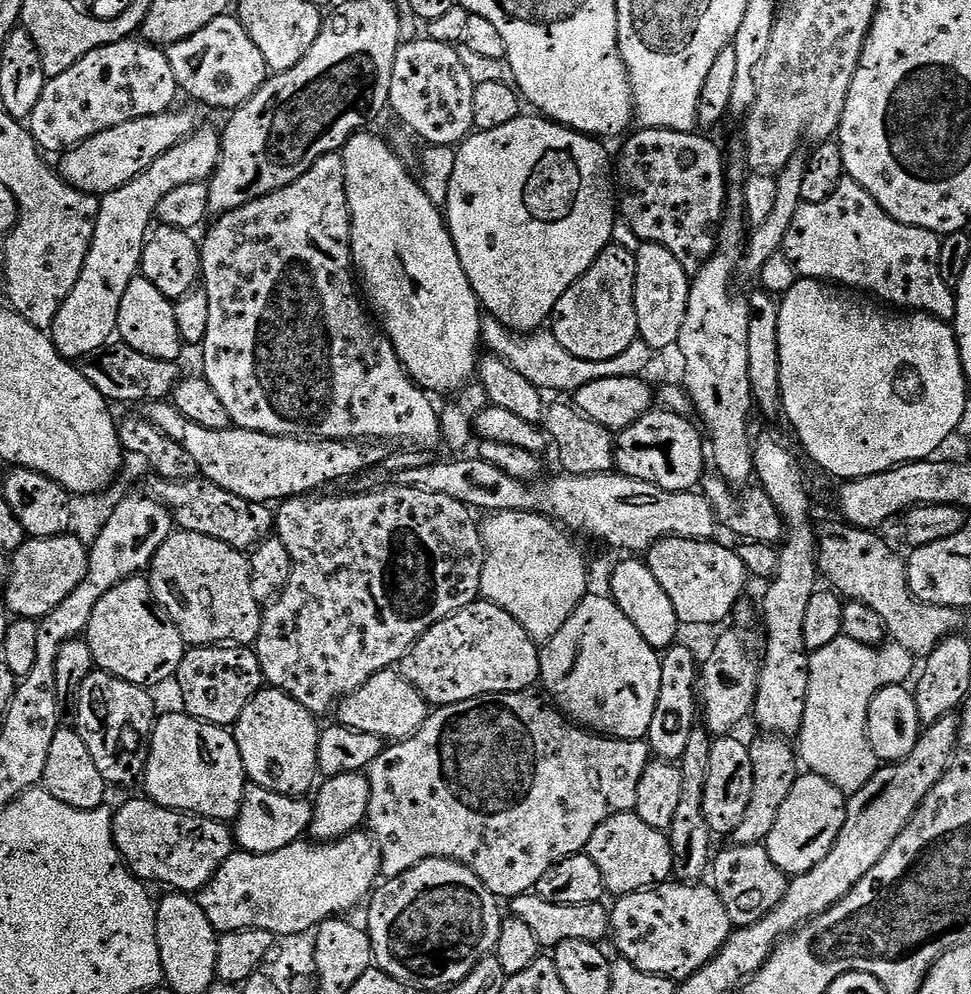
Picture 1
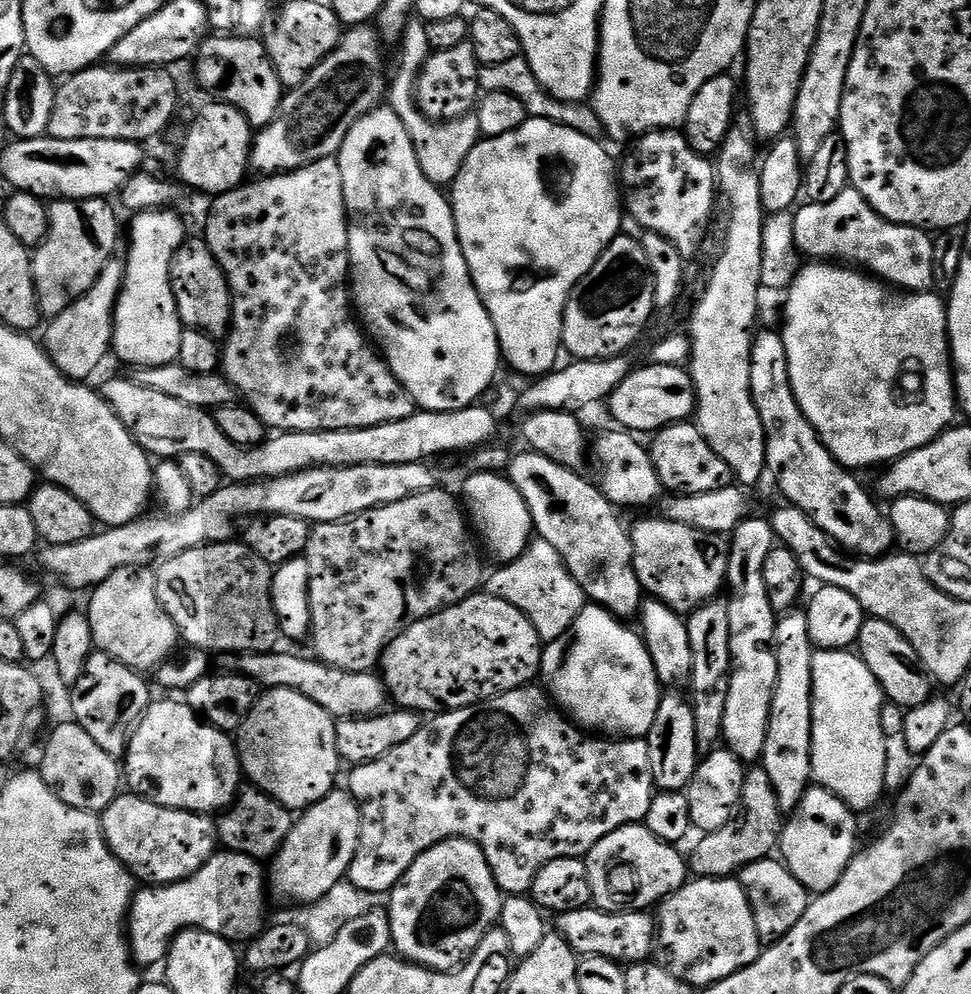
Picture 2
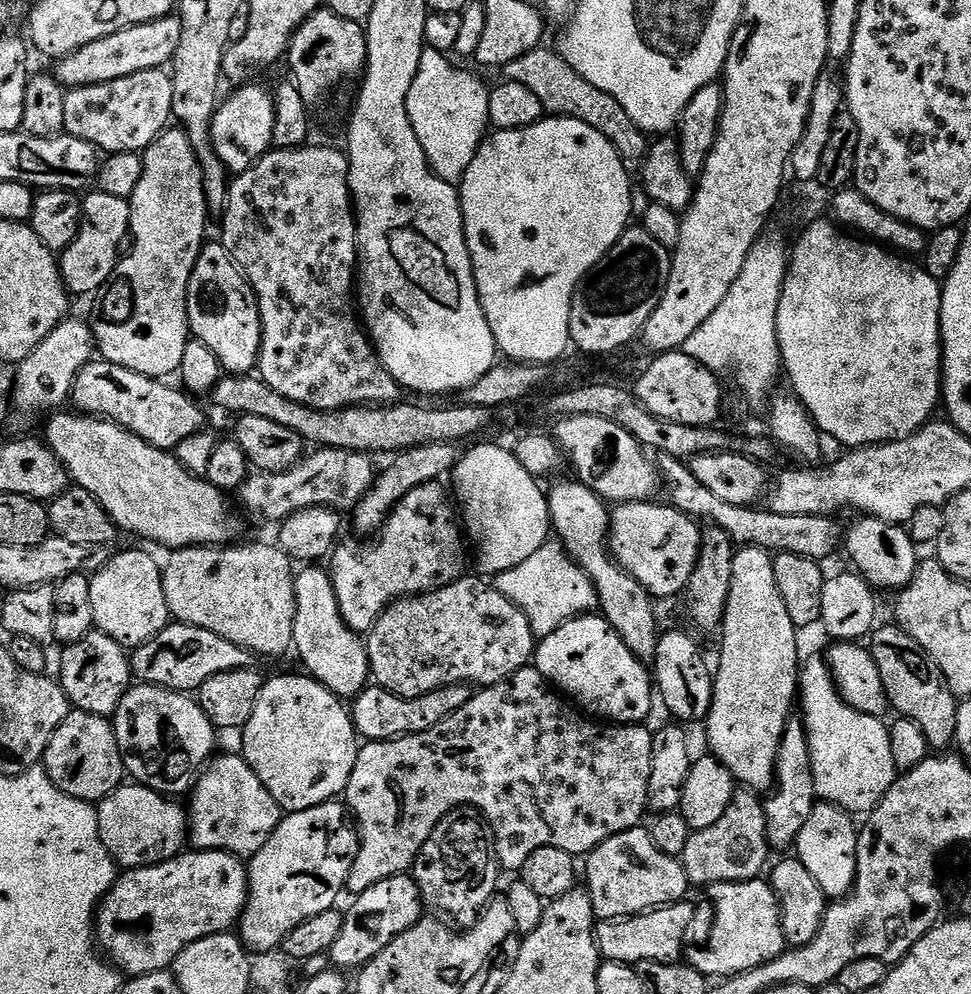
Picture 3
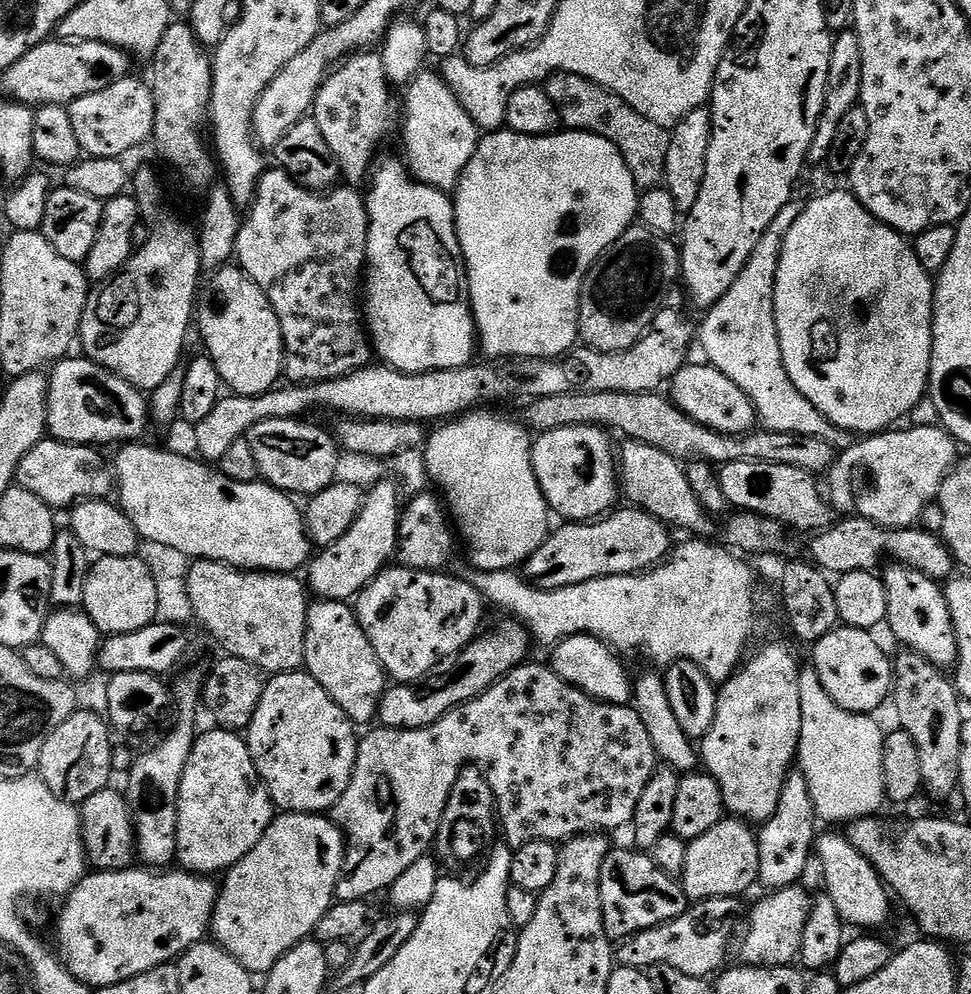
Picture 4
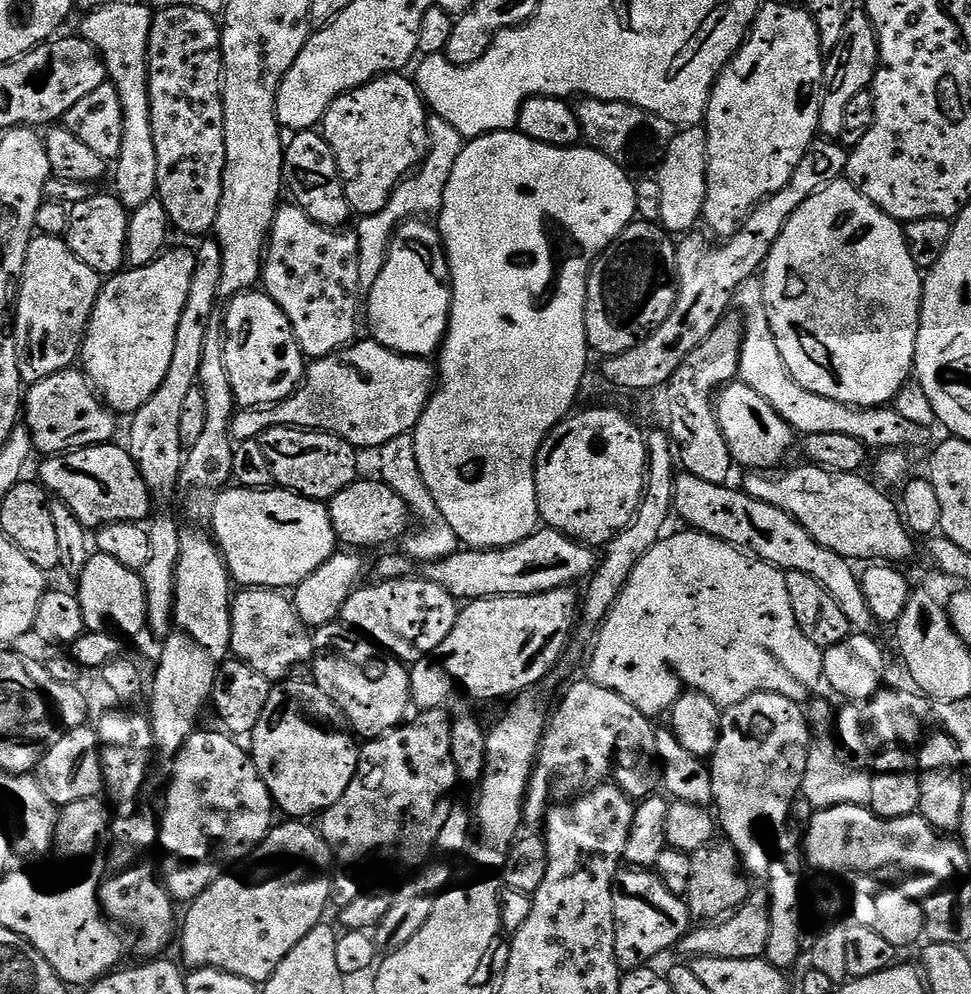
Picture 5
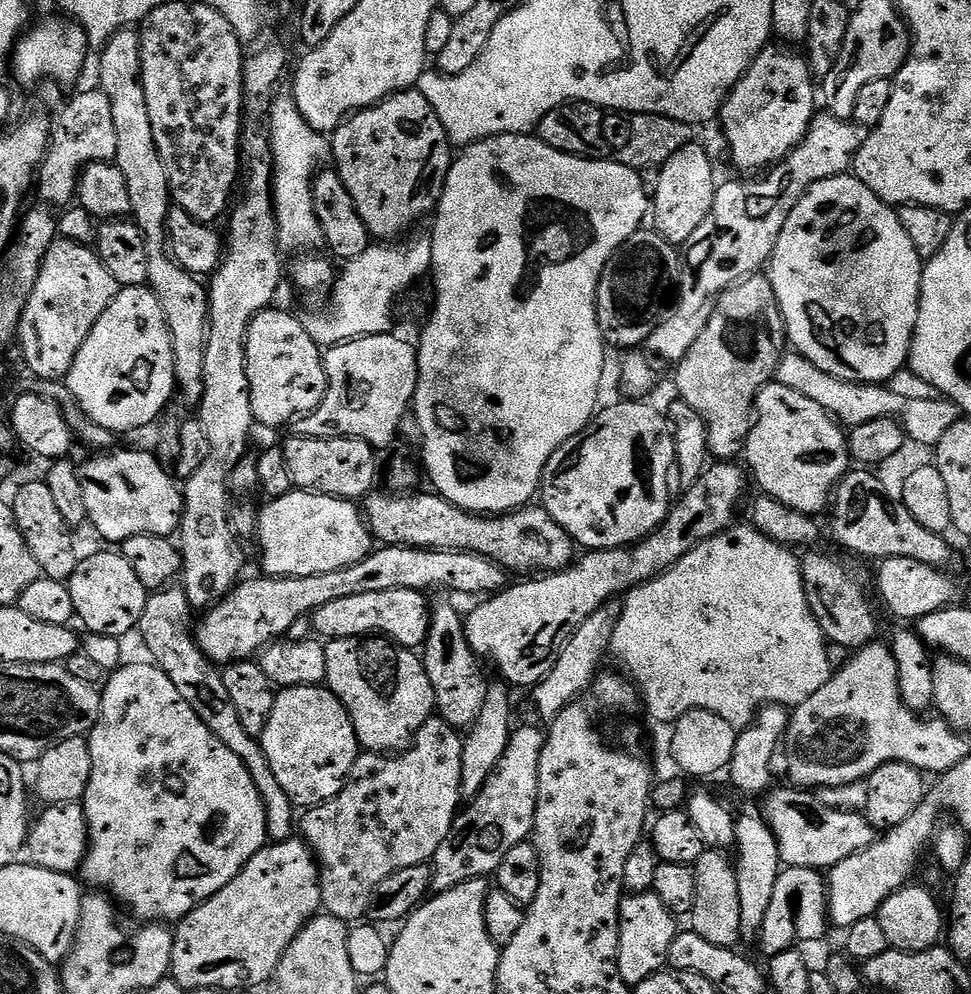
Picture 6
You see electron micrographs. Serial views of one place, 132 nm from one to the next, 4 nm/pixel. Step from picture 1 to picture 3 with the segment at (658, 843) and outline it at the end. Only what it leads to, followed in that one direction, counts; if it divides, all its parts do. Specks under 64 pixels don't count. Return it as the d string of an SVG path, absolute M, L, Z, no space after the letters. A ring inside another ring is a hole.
M637 826L622 834L614 834L599 844L586 857L588 884L586 890L600 920L625 920L628 916L641 916L653 908L677 904L689 894L686 870L675 856L662 854L654 846L654 838L647 827Z

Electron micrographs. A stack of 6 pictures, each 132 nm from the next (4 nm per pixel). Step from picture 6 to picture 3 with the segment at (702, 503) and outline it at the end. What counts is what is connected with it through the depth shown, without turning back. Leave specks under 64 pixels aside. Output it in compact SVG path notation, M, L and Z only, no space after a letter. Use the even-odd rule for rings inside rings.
M446 684L430 694L422 694L411 700L385 688L369 686L351 701L352 725L356 727L357 737L364 742L395 740L397 736L413 736L438 726L440 720L445 720L450 714L466 706L466 702L473 694L473 689L467 684Z

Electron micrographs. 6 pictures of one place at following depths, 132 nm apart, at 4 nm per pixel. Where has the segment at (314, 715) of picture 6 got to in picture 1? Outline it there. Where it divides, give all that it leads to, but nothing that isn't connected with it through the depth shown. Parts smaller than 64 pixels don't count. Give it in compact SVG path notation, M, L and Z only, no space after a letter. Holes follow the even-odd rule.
M265 687L248 703L246 710L242 710L234 725L245 777L283 796L307 797L318 780L318 742L322 728L316 724L319 724L317 717L306 710L306 706L294 702L285 692Z

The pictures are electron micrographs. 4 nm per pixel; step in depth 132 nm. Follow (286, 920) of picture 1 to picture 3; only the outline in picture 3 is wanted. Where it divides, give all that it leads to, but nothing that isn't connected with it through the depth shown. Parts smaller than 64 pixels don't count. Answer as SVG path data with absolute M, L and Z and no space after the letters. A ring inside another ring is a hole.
M185 850L180 855L174 857L173 860L167 860L161 864L155 864L149 868L134 868L125 871L123 875L113 884L111 890L104 895L104 899L100 901L100 907L96 910L94 917L94 935L98 941L99 947L102 949L103 955L121 973L127 974L129 977L145 976L151 972L163 972L171 969L175 965L178 954L182 954L182 950L186 950L186 946L190 946L194 942L198 942L207 936L213 936L219 932L227 932L237 927L240 915L244 913L244 907L248 901L248 870L245 861L239 856L231 856L228 852L206 852L203 850Z

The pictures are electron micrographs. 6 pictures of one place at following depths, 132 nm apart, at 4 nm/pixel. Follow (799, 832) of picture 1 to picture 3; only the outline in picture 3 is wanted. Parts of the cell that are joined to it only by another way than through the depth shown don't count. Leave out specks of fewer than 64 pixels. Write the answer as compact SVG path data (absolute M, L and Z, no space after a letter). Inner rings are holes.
M817 802L802 834L798 834L794 845L795 859L810 870L810 875L818 886L822 886L825 896L843 898L852 891L856 883L856 851L858 850L858 824L849 813L835 808L833 804Z

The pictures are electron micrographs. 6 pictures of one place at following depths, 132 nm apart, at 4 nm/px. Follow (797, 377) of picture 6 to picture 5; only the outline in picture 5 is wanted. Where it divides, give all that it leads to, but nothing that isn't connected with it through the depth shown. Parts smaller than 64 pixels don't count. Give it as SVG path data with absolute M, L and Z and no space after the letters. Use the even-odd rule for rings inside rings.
M759 279L747 280L737 290L734 304L748 315L742 320L744 345L740 355L739 379L746 386L750 386L750 390L758 390L758 394L762 394L762 398L766 398L766 402L774 406L774 410L783 420L788 421L794 432L804 436L850 434L872 450L913 450L912 448L927 442L927 430L918 421L903 416L896 406L852 408L848 404L822 398L822 394L814 394L801 386L790 374L786 362L782 362L782 354L778 354L778 342L774 342L764 305L764 285Z

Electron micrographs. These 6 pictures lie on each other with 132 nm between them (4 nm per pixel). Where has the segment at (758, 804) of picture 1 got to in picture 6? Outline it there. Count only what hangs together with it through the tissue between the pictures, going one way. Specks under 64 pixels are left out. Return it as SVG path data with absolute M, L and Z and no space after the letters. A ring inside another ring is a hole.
M706 850L691 865L694 874L694 906L690 913L691 931L697 932L714 946L735 949L742 940L742 902L738 902L738 878L735 865L725 851Z

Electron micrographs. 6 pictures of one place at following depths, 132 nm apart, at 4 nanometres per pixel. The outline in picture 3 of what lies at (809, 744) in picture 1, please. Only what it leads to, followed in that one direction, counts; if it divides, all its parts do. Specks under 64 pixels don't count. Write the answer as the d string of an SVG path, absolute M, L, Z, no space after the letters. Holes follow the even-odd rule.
M823 655L803 657L798 704L804 707L802 719L808 731L817 797L849 814L872 812L898 775L894 754L890 754L889 725L847 704Z

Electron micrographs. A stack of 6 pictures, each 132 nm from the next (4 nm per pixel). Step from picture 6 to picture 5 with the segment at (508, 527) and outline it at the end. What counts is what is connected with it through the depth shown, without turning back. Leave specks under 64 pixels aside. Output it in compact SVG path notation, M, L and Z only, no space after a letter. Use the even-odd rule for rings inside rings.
M358 478L350 486L346 486L346 490L338 490L338 494L334 494L334 498L327 501L328 517L332 520L333 526L336 527L336 539L341 545L347 546L352 550L362 550L360 548L376 548L379 544L392 544L403 541L404 537L410 531L410 525L413 523L414 517L408 511L408 504L390 485L385 484L381 479L366 480Z

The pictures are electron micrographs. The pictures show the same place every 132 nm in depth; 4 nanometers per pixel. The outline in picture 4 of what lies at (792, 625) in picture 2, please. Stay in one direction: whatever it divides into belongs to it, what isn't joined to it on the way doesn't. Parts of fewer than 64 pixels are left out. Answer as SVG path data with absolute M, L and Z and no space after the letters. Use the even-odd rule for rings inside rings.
M798 770L788 773L782 786L782 798L778 798L778 807L774 814L759 825L756 841L758 842L758 866L760 867L759 883L765 884L768 890L789 888L791 884L803 881L804 871L808 868L808 859L814 856L818 821L814 802L810 802L810 786Z

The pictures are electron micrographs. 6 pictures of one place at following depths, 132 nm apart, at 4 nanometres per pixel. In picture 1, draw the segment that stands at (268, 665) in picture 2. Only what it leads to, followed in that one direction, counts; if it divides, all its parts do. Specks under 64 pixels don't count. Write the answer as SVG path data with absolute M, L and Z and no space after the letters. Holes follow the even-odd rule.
M389 670L374 674L358 690L354 690L349 696L345 696L338 705L339 712L339 723L343 727L352 728L362 734L380 736L386 742L395 742L404 740L407 736L413 736L422 727L424 719L430 714L430 705L428 701L422 698L422 694L418 690L414 690L414 686L410 686L410 682L405 676L401 676L399 671Z

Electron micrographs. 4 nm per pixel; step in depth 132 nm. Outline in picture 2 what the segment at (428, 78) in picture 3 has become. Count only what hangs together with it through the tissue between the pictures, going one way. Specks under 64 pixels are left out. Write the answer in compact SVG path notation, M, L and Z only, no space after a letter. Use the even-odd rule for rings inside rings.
M419 18L409 19L404 26L404 34L398 41L398 47L400 47L400 69L396 73L393 71L390 76L390 106L394 114L402 118L410 134L410 142L414 146L418 166L422 166L422 174L426 174L426 178L432 184L450 186L458 178L470 150L474 150L474 146L482 139L478 118L474 114L467 114L457 116L455 120L431 120L429 116L424 116L416 105L416 79L420 67L433 51L426 38L425 21Z

